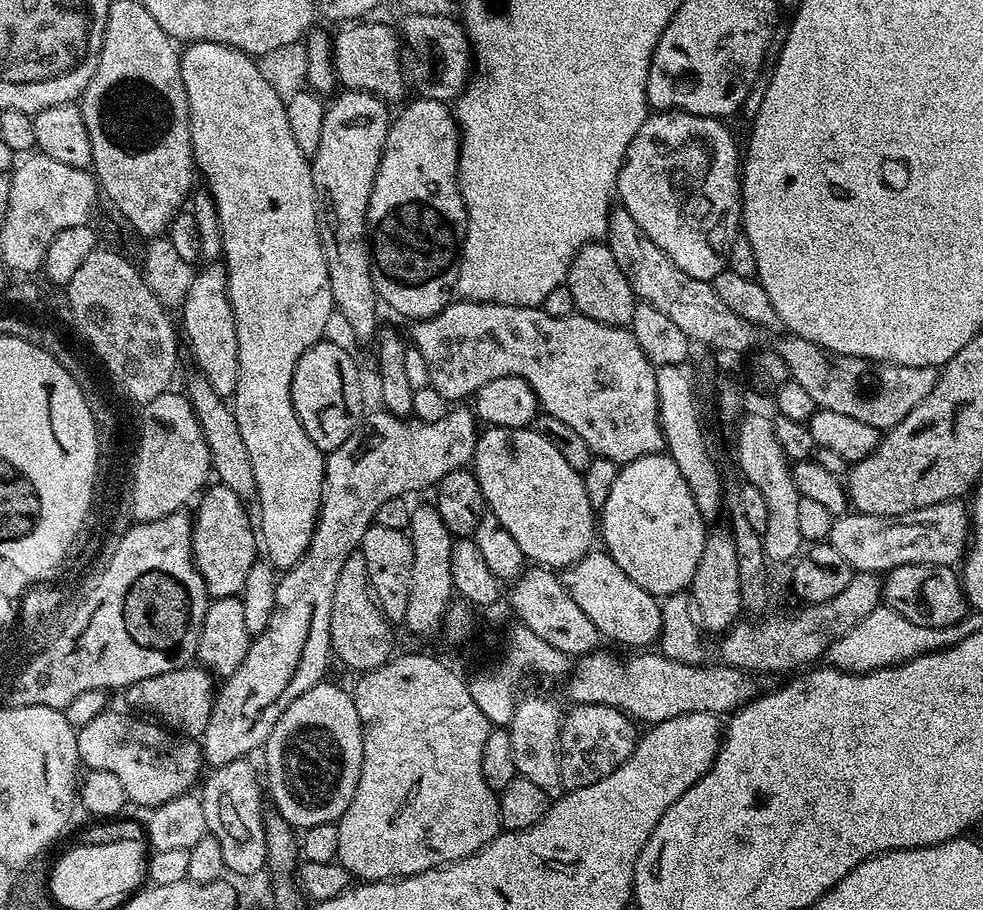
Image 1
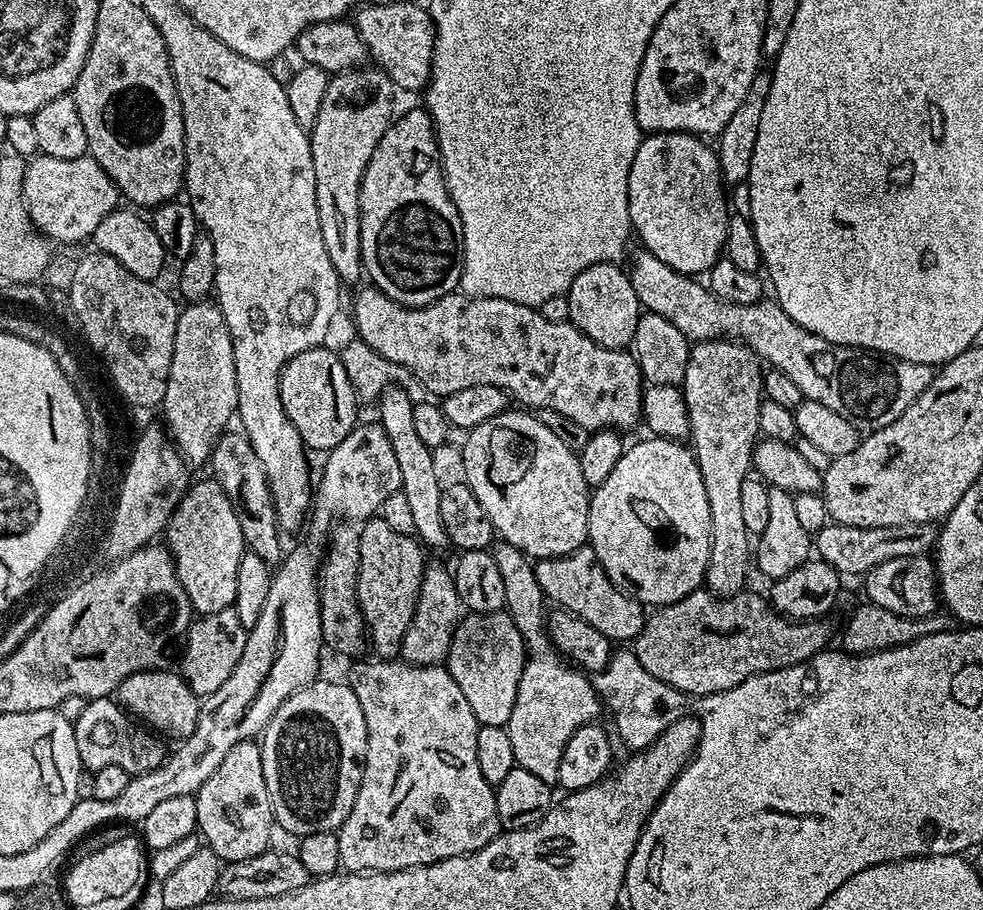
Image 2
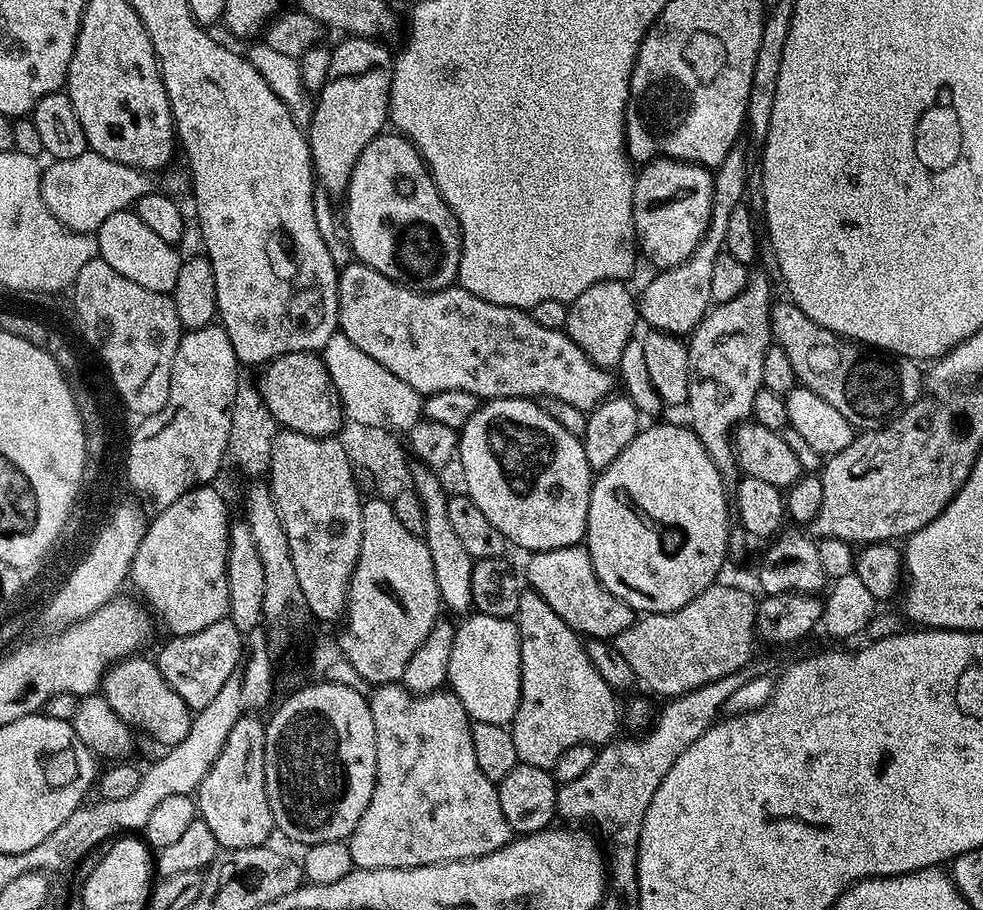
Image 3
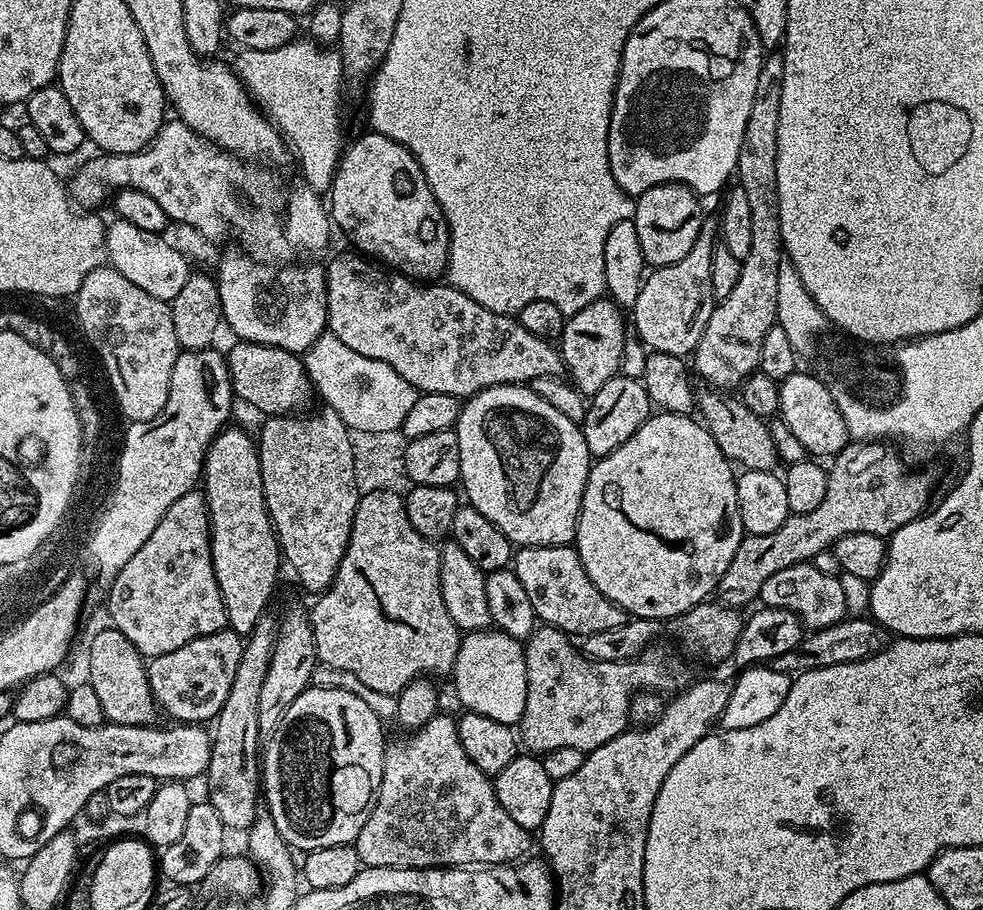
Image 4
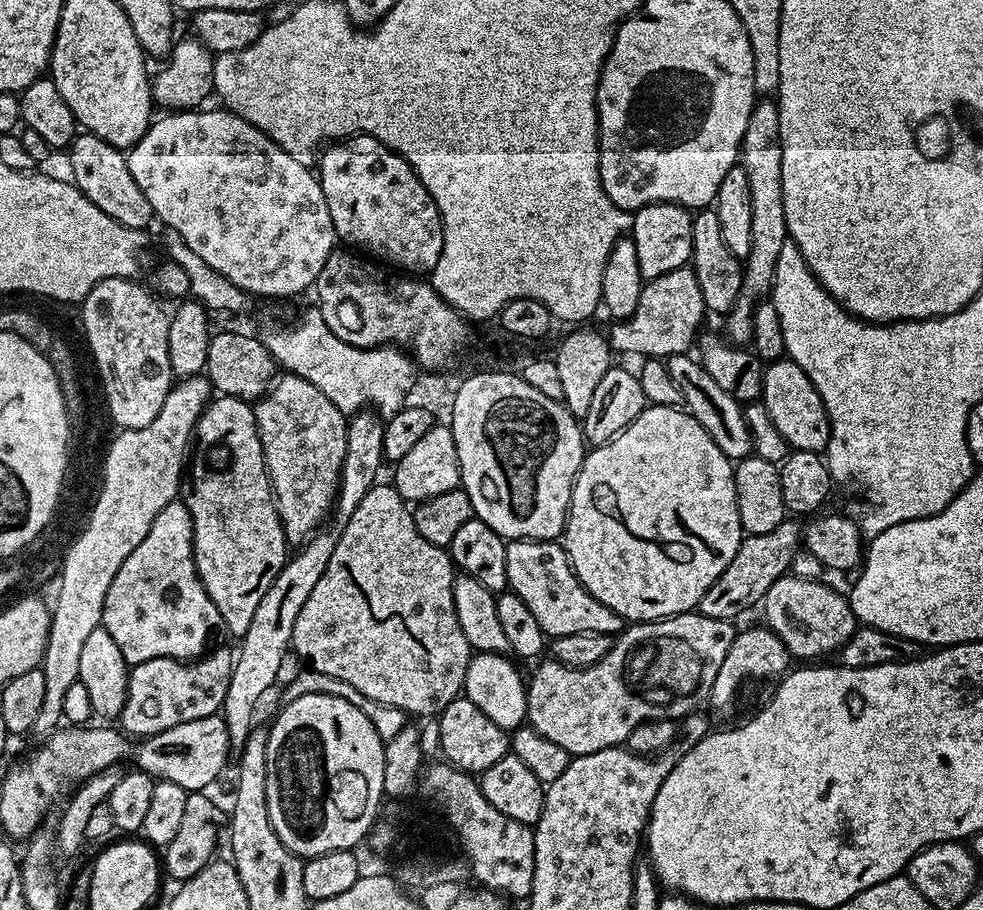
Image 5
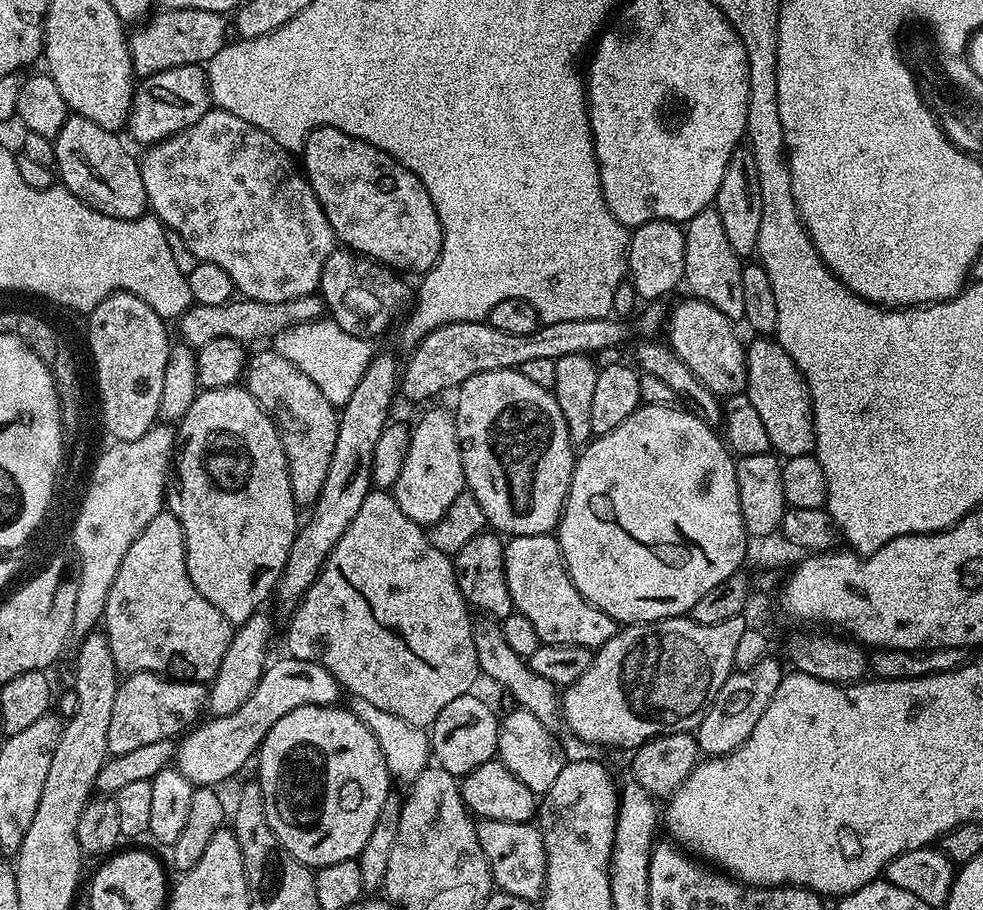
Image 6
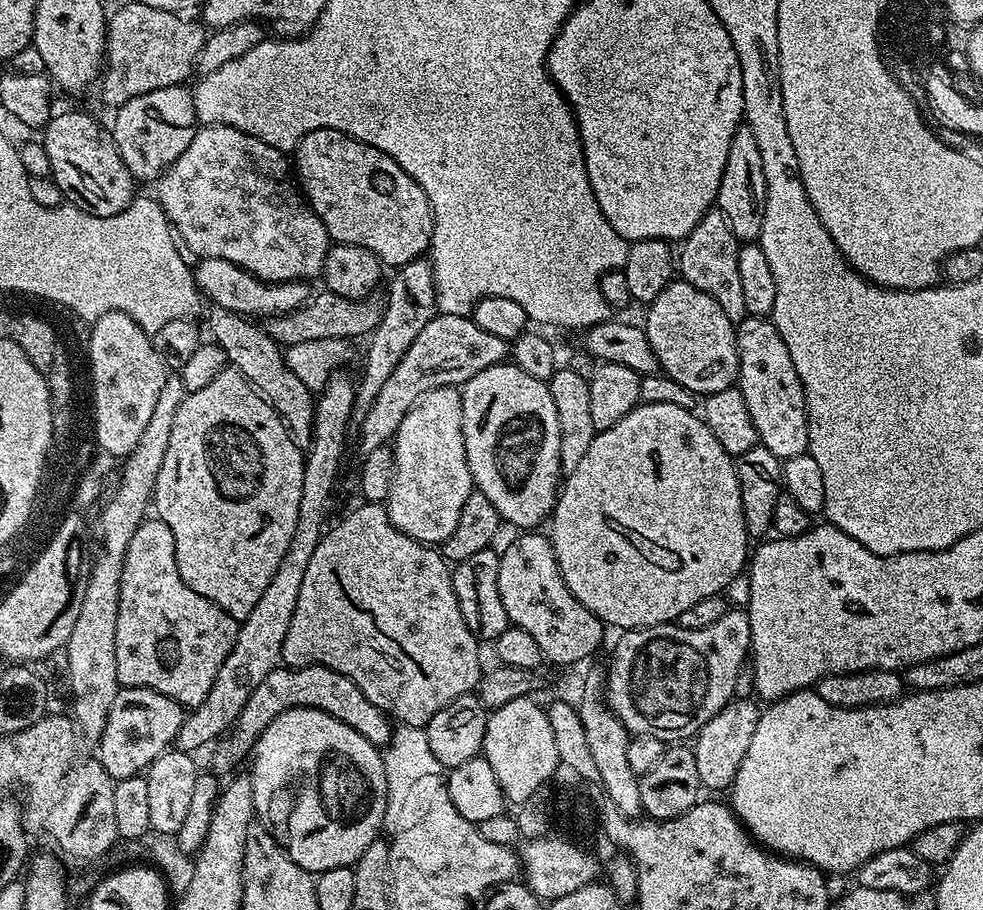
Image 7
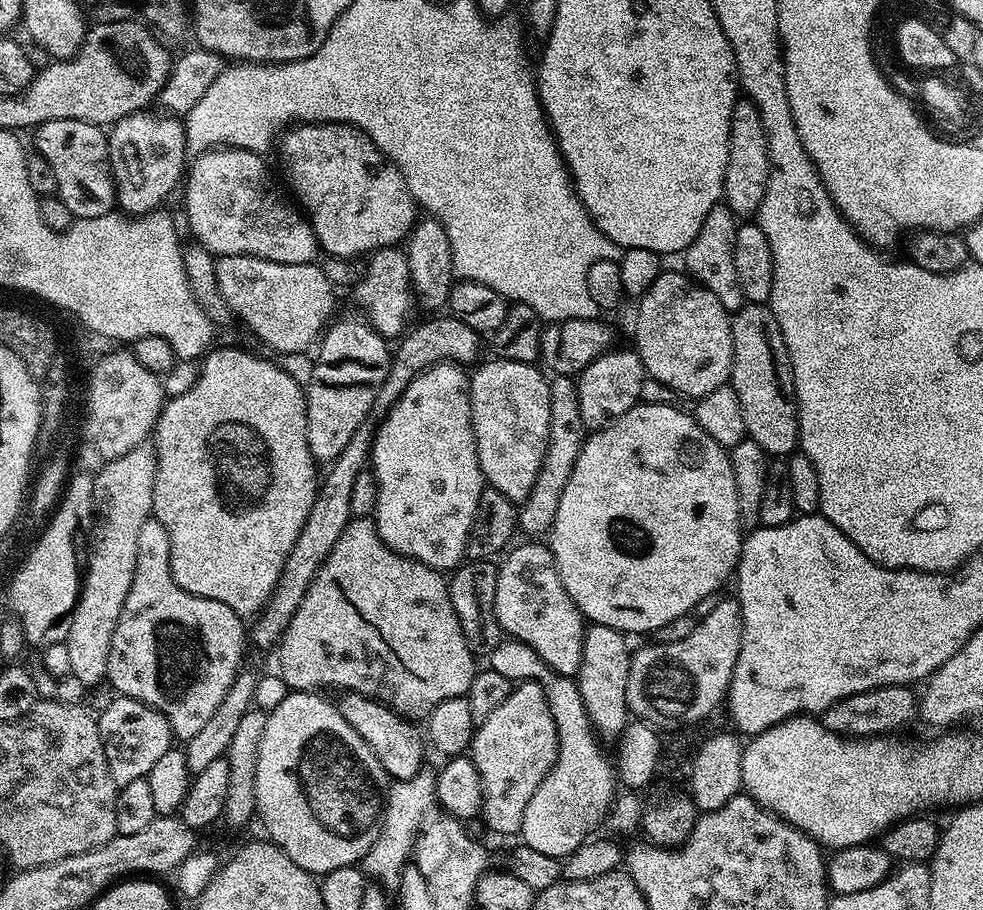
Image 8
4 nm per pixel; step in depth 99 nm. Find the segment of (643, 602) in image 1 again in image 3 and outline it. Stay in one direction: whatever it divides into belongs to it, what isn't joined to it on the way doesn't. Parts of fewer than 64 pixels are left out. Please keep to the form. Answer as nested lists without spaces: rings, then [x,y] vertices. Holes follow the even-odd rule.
[[[575,544],[569,548],[534,552],[527,557],[528,565],[524,572],[528,575],[527,587],[536,592],[581,637],[594,640],[611,641],[612,637],[622,634],[629,628],[637,613],[622,598],[610,594],[604,583],[596,577],[592,559],[587,547]]]

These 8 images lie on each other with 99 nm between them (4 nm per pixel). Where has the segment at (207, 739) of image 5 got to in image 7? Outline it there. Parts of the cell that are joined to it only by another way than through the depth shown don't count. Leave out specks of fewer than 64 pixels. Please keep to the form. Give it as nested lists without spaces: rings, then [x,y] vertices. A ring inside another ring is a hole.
[[[311,664],[305,668],[278,666],[273,672],[266,674],[258,690],[250,694],[250,702],[246,702],[238,721],[238,727],[235,729],[236,737],[216,756],[217,769],[215,768],[215,771],[220,774],[228,771],[231,773],[233,771],[231,768],[244,755],[247,757],[253,751],[256,739],[264,733],[266,726],[270,726],[270,722],[274,722],[278,714],[291,708],[322,710],[338,718],[346,726],[350,726],[350,730],[362,734],[362,738],[366,738],[371,744],[377,746],[387,745],[394,731],[393,721],[388,715],[378,710],[378,706],[374,706],[374,702],[370,702],[370,698],[366,698],[366,694],[362,694],[362,690],[358,690],[358,686],[350,682],[350,678],[346,678],[346,674],[338,674],[321,664]]]

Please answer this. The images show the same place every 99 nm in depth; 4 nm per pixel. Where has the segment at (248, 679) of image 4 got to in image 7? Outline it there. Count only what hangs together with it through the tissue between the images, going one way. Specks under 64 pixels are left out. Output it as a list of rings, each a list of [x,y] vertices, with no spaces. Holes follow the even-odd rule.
[[[421,258],[409,264],[401,264],[393,272],[396,273],[388,284],[388,301],[383,301],[378,326],[366,340],[368,353],[364,356],[364,374],[360,378],[360,384],[358,382],[355,387],[356,401],[352,407],[352,419],[356,422],[364,421],[370,406],[374,406],[374,400],[378,398],[378,392],[385,385],[386,378],[394,374],[398,362],[402,362],[406,350],[410,350],[414,338],[418,338],[419,332],[426,327],[426,322],[438,315],[434,274],[427,259]]]

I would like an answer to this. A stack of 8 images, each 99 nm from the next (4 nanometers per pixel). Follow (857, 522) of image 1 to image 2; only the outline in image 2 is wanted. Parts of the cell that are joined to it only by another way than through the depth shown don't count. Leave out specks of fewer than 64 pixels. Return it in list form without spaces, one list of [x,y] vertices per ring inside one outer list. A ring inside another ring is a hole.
[[[830,522],[815,535],[814,550],[817,557],[833,566],[841,575],[863,576],[874,566],[890,558],[921,556],[936,544],[938,532],[931,523],[908,524],[906,527],[854,527],[851,524]]]

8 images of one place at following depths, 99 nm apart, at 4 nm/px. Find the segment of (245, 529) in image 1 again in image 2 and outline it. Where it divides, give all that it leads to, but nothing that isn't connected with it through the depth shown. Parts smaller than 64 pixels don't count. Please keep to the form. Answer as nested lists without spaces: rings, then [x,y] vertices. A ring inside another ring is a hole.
[[[205,478],[191,485],[168,520],[166,547],[176,563],[176,573],[192,603],[193,613],[205,616],[236,603],[238,566],[246,545],[238,514],[217,480]]]

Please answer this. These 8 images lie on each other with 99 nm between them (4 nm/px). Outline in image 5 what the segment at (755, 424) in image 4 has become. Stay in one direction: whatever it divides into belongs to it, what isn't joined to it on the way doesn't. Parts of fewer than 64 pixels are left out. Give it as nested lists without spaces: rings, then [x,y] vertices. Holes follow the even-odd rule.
[[[692,354],[669,356],[666,360],[670,378],[674,378],[674,386],[678,386],[684,399],[683,407],[702,426],[702,430],[706,430],[706,434],[714,438],[714,446],[718,446],[718,450],[722,450],[722,454],[726,454],[729,460],[733,462],[745,460],[747,456],[753,455],[754,451],[750,430],[746,426],[744,409],[740,401],[726,394],[726,390],[722,390],[722,386],[714,382],[708,369],[695,355],[693,356]]]

